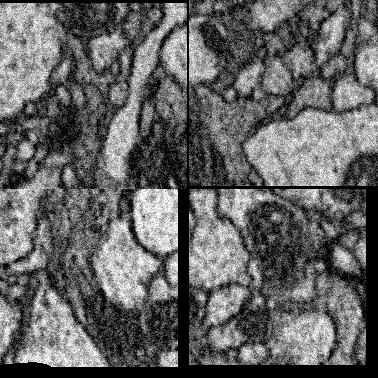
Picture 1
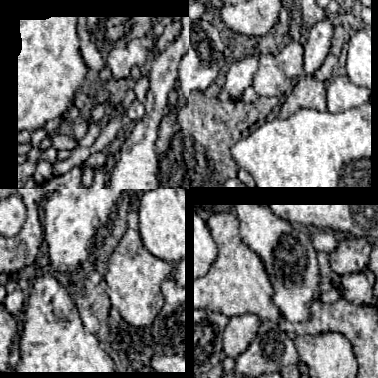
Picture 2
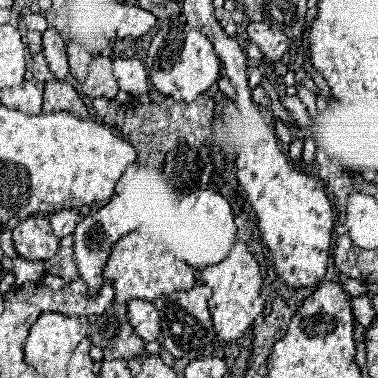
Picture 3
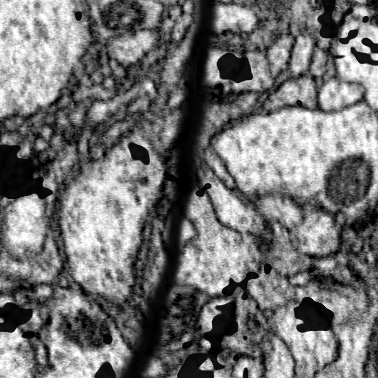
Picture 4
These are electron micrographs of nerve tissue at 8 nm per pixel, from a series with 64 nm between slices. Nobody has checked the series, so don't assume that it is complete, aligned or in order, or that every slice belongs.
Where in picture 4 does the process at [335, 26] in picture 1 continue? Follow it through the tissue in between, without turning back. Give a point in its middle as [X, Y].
[301, 54]

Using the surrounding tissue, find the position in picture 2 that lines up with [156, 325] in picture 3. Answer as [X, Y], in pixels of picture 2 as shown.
[226, 341]

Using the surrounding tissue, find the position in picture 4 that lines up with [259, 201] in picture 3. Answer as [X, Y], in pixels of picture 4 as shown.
[137, 205]

